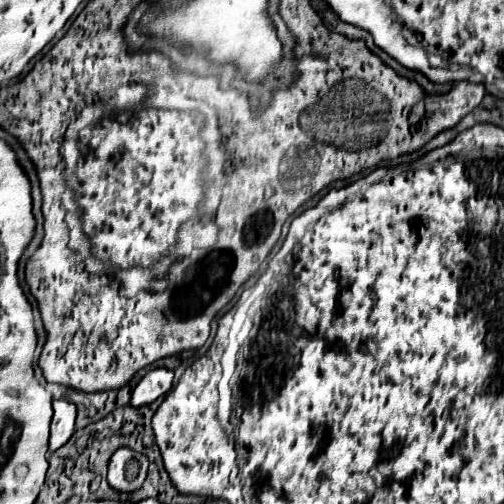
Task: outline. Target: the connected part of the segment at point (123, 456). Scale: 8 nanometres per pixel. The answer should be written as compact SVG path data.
M121 447L113 453L109 461L107 481L115 491L137 491L147 477L149 461L143 453L137 453L129 447Z

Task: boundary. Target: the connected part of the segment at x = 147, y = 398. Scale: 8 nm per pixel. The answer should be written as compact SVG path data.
M151 369L149 373L145 373L145 377L133 389L129 405L131 407L151 405L157 397L165 395L171 389L171 383L173 383L173 371L169 371L169 369Z

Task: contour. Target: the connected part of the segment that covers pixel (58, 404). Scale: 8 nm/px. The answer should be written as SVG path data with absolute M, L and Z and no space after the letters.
M59 399L53 401L53 419L51 419L51 435L49 435L49 451L57 451L63 447L75 429L75 405L71 401Z

